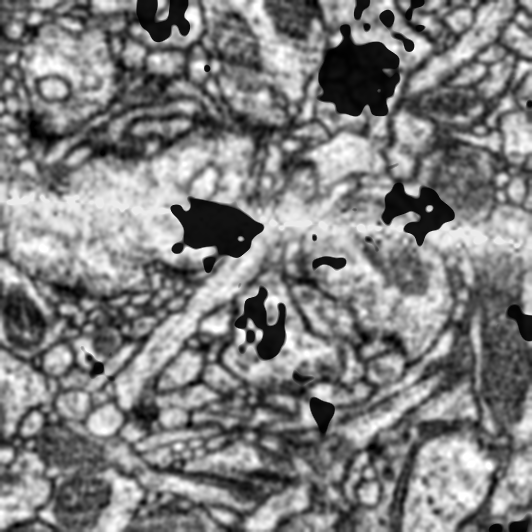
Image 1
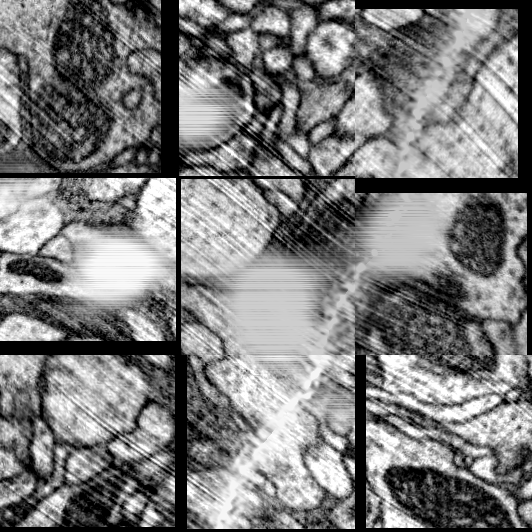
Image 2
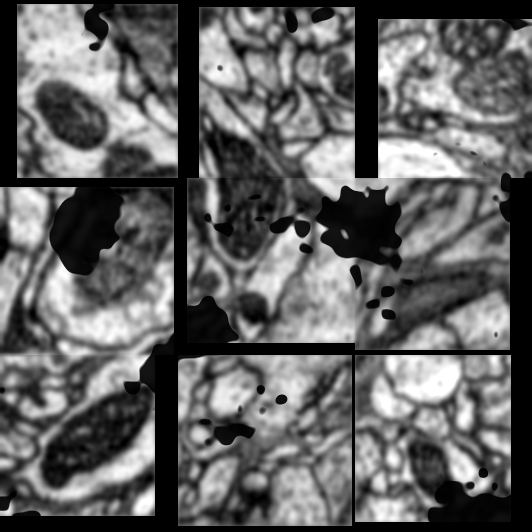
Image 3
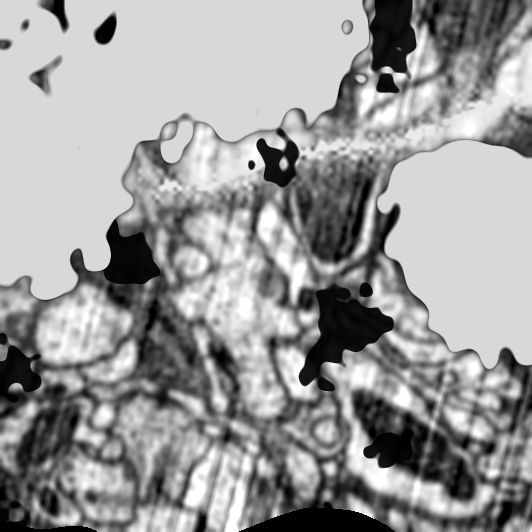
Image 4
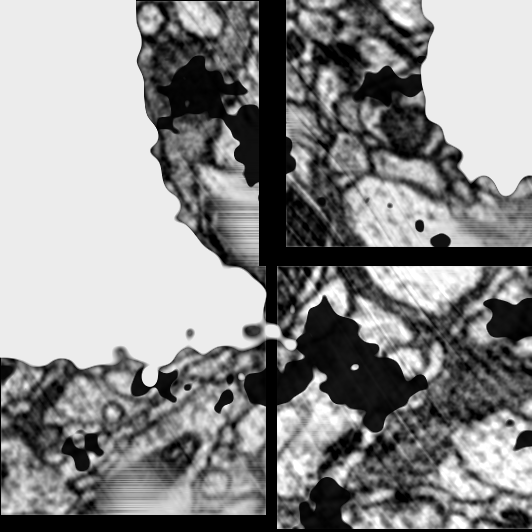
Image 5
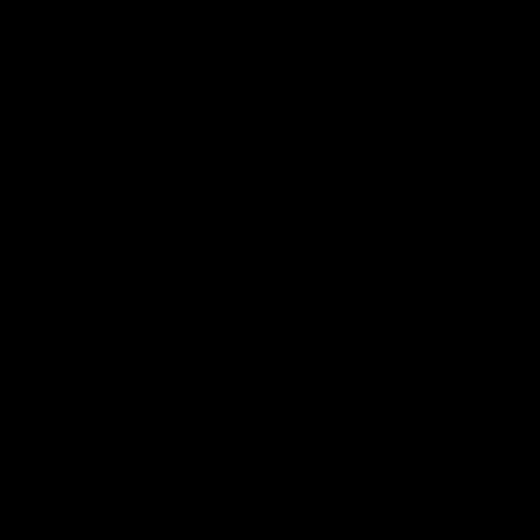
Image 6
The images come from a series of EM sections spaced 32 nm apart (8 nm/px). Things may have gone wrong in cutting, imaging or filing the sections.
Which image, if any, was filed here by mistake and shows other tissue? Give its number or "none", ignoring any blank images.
1

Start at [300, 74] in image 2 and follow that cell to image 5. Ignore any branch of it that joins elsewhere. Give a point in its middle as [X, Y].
[309, 74]

